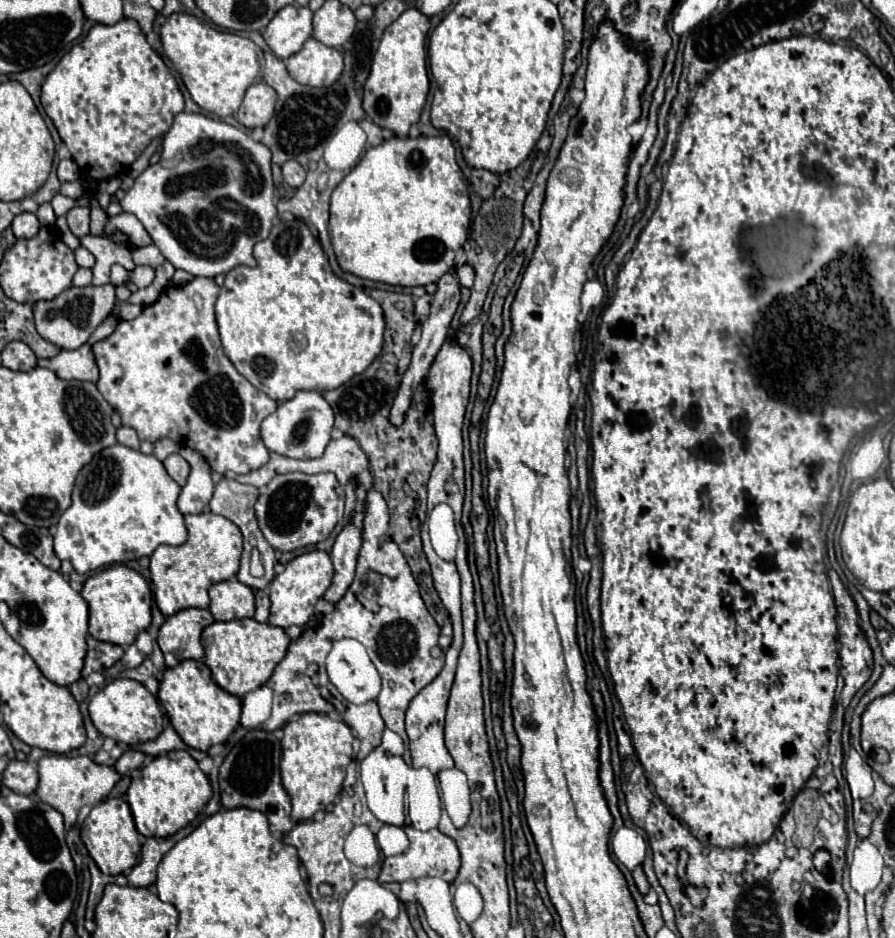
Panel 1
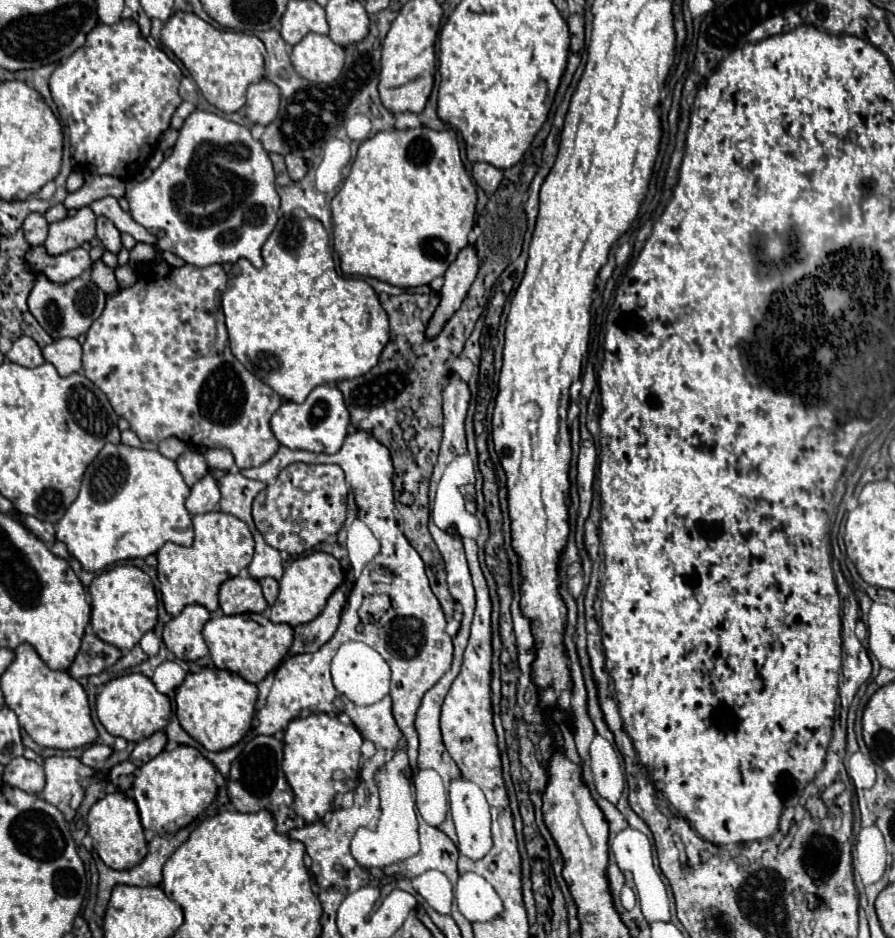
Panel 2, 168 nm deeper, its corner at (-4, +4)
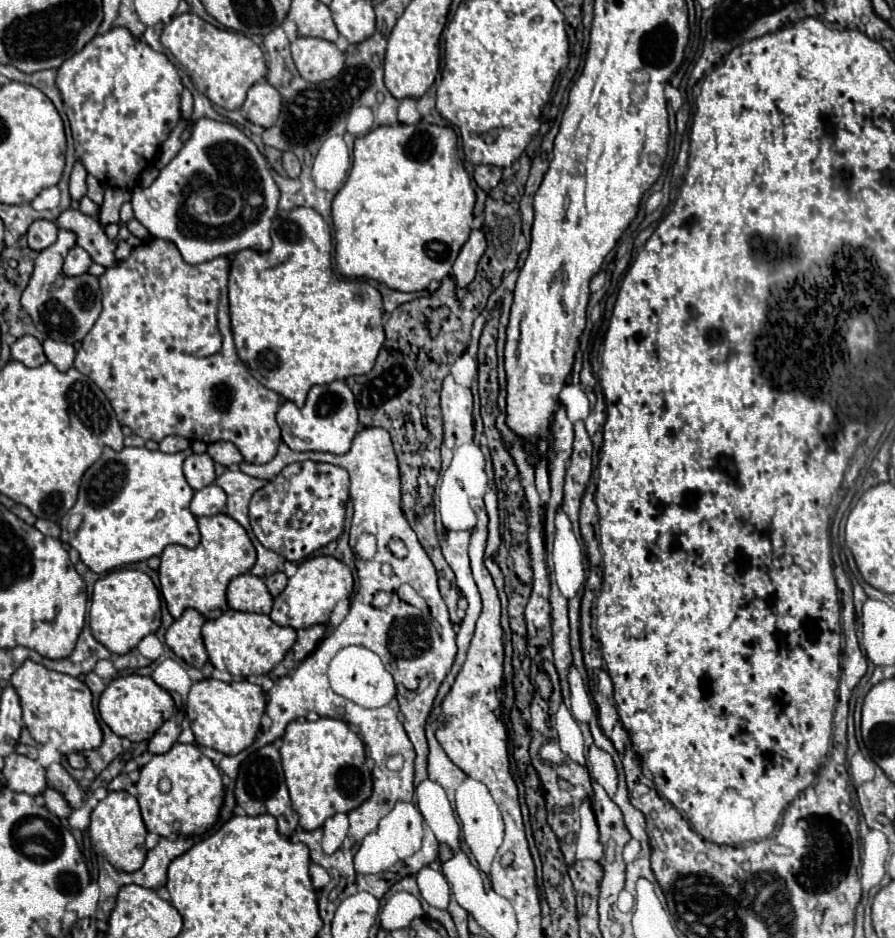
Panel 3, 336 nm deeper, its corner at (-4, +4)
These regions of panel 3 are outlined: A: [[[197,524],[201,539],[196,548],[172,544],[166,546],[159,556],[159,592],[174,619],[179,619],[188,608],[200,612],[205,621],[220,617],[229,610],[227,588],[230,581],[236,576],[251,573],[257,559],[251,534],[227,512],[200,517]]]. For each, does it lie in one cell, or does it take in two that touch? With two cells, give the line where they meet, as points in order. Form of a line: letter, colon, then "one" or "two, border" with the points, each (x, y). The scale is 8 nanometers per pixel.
A: one

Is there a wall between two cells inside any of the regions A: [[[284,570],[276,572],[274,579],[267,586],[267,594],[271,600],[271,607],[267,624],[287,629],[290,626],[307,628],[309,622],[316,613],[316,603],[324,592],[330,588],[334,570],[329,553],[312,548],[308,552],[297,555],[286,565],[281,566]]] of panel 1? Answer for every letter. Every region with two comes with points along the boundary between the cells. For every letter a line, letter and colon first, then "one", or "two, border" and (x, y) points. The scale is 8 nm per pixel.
A: one

